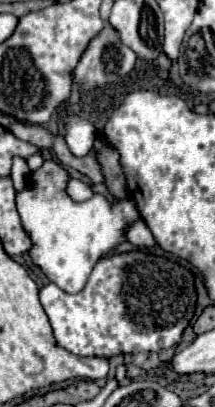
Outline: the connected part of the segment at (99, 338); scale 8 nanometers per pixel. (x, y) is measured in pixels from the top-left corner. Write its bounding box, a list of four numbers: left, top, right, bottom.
[40,251,196,357]

